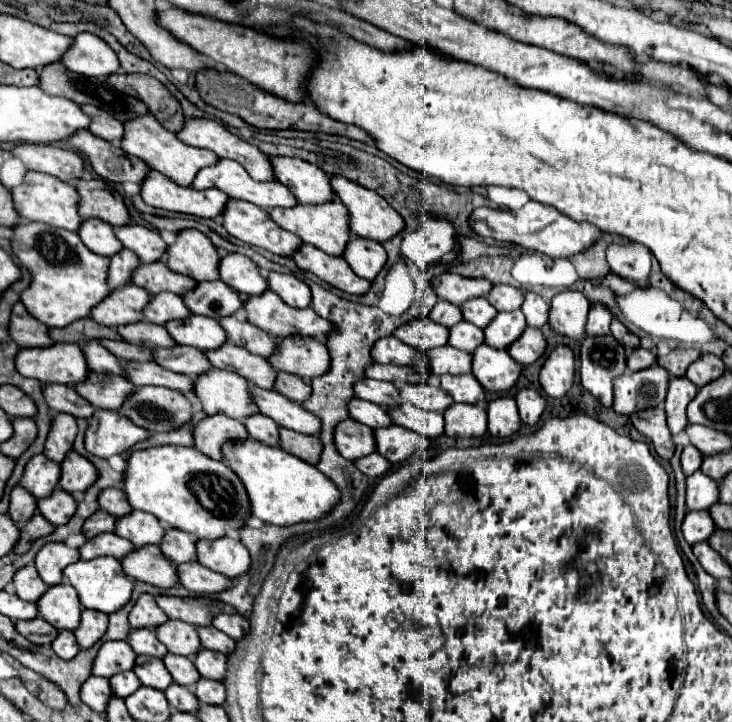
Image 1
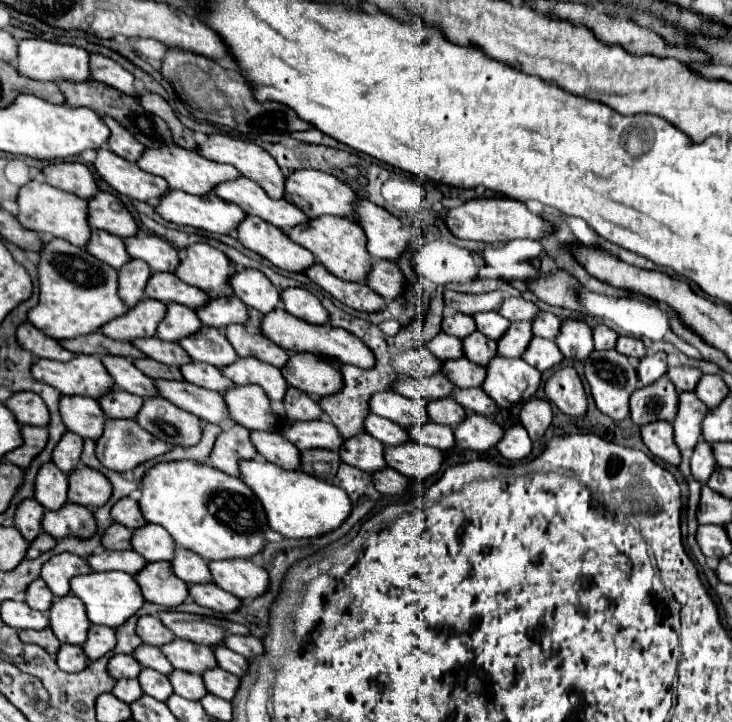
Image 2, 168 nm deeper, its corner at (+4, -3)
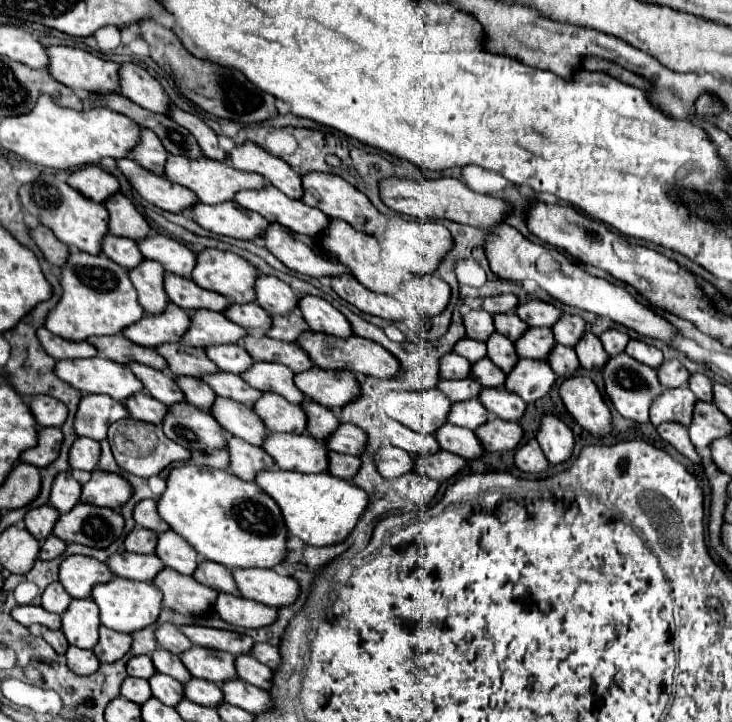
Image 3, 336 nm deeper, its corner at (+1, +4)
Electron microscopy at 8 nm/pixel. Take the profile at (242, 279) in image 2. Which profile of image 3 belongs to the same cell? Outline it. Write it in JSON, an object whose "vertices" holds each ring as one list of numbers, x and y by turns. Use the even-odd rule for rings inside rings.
{"vertices":[[259,275,255,293,257,303,271,315,285,315,299,303,299,295,287,283,271,275]]}

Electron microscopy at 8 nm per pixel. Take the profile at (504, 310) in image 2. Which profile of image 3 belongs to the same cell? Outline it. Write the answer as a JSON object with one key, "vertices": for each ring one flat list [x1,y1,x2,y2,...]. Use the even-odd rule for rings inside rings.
{"vertices":[[539,299,521,303,515,313,523,317,523,321,527,321,527,325,531,327,553,327,563,315,561,309,557,309,555,305,547,301,539,301]]}

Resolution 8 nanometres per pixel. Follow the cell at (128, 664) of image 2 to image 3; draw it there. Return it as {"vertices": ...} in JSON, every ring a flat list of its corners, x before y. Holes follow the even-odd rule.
{"vertices":[[139,655,139,657,129,659,129,663,127,663,127,673,129,673,131,677,149,679,149,677,153,677,157,671,155,671,155,667,153,667,151,657,147,657,147,655]]}

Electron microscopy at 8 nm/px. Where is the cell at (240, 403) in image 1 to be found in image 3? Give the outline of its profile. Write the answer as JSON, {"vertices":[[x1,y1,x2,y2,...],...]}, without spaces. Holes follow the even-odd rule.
{"vertices":[[263,393,253,409,263,419,269,431,301,435,307,429,307,415,303,407,285,401,281,395]]}

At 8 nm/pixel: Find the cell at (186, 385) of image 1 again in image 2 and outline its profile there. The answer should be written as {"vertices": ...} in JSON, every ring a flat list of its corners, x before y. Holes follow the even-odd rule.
{"vertices":[[154,380,160,396,212,424,228,424,226,404,218,392,204,390,186,380]]}

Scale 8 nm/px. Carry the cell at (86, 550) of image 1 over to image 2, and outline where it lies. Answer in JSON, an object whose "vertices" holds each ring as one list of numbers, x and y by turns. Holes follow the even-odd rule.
{"vertices":[[104,550,100,554,90,554,86,558,92,570,120,570,126,574,136,574,140,568,146,566,146,560,134,550]]}

